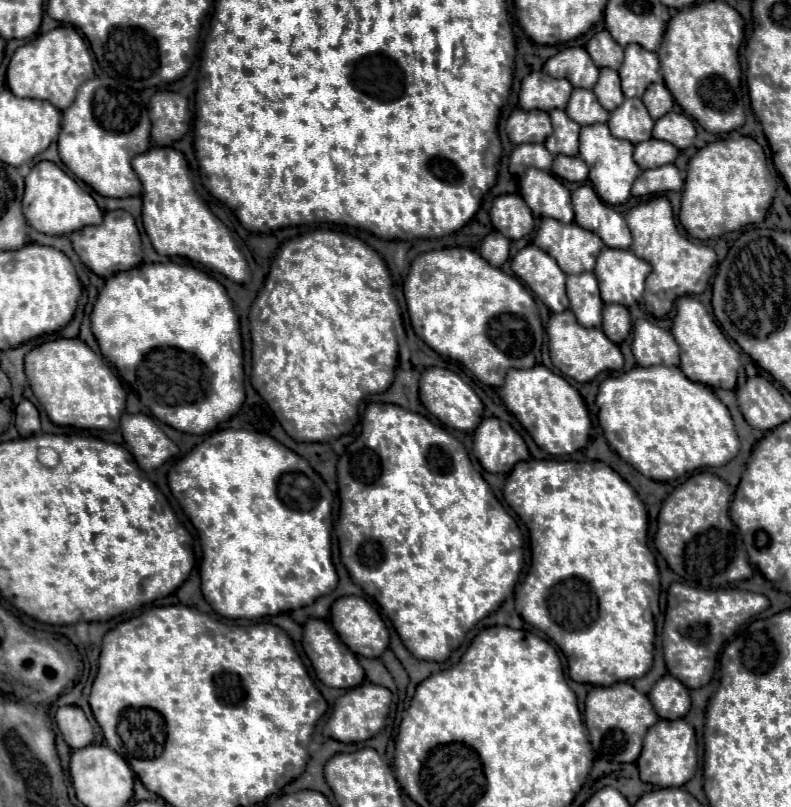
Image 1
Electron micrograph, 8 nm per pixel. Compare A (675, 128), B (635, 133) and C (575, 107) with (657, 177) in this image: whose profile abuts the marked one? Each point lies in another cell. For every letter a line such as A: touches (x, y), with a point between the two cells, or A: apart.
A: apart
B: apart
C: apart

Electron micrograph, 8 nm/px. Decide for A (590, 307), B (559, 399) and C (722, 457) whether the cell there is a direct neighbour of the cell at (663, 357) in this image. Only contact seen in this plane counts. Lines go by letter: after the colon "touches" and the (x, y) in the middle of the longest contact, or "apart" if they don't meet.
A: apart
B: apart
C: touches (657, 364)

